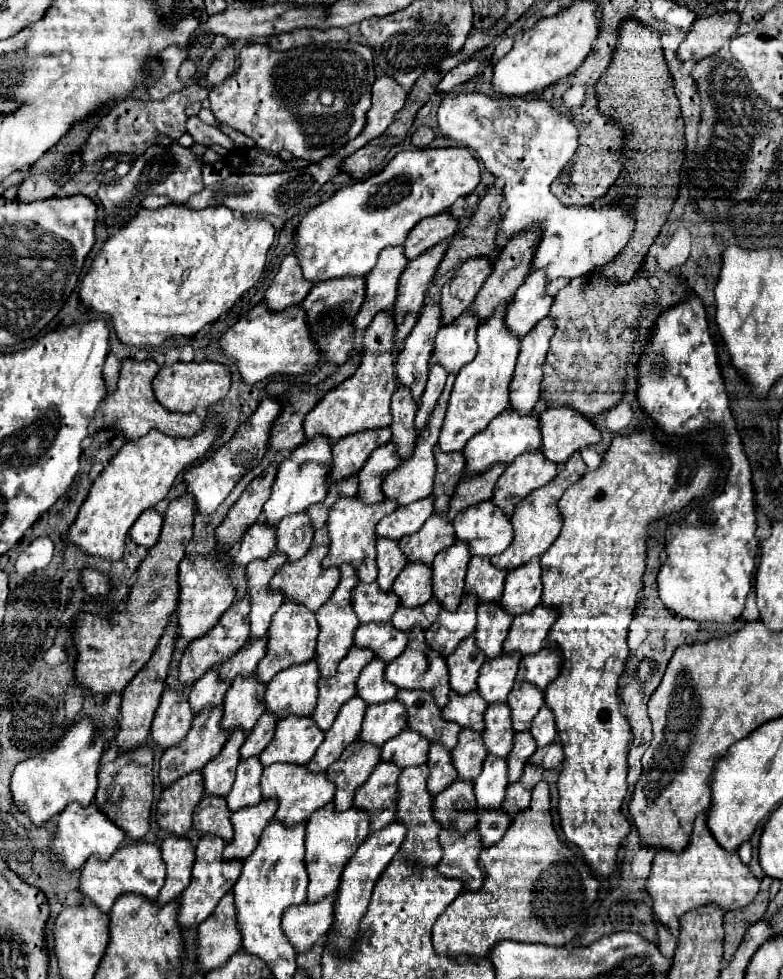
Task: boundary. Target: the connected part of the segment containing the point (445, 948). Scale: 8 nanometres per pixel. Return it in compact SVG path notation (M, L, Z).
M540 781L532 793L532 803L520 815L516 815L506 831L506 835L492 847L484 848L480 853L479 865L486 873L486 881L480 891L464 891L456 897L454 903L436 919L432 929L432 943L440 955L472 955L486 957L490 949L504 939L522 941L522 943L544 943L562 947L570 943L580 925L586 921L588 907L596 899L598 881L592 875L584 859L578 857L568 845L564 845L552 825L550 815L550 787L546 781Z

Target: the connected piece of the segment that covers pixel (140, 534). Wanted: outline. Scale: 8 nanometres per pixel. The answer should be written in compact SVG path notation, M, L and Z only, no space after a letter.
M148 509L130 527L130 537L136 545L144 545L150 549L158 541L160 529L162 529L162 515L154 509Z

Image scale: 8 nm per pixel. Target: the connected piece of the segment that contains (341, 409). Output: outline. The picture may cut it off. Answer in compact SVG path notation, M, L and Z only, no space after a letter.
M384 309L376 313L372 323L366 329L364 335L364 351L362 351L362 361L358 371L328 391L322 401L306 415L304 419L304 431L306 439L314 439L316 435L324 435L330 441L338 441L340 437L346 437L350 433L366 431L366 429L380 429L380 427L390 427L392 423L392 413L390 413L390 397L396 389L396 353L398 347L394 341L396 333L396 323L394 323L394 311Z

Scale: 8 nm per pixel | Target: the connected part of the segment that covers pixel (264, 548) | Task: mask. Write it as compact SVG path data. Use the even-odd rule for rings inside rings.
M260 519L244 533L232 563L248 565L254 559L266 559L274 551L276 551L276 525L268 525L264 519Z

